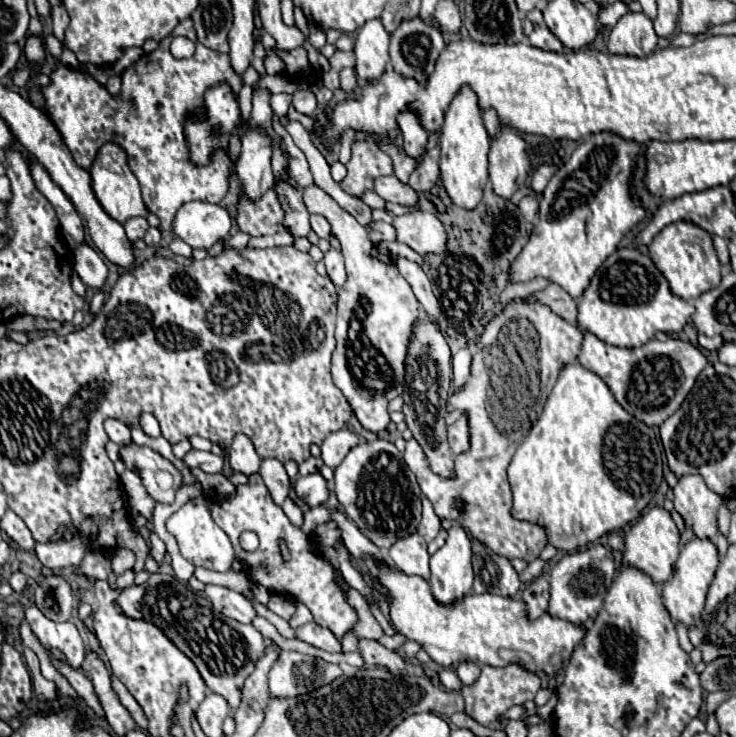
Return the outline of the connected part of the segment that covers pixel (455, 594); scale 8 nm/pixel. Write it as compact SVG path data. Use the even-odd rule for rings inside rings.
M453 525L445 545L431 555L431 589L439 603L453 603L473 587L471 537L461 525Z

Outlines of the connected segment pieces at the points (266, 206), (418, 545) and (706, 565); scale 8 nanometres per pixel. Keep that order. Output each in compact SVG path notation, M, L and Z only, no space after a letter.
M269 189L259 199L249 199L245 195L239 195L237 199L237 227L239 231L259 237L259 235L273 235L277 231L289 231L283 225L283 209L277 199L275 189Z
M409 533L405 537L399 537L391 545L389 557L395 563L395 567L401 569L403 573L421 575L423 579L429 579L427 543L419 533Z
M691 539L687 545L681 547L679 559L675 563L675 571L673 577L667 579L661 585L661 599L663 599L663 607L669 611L671 619L675 623L683 623L683 625L697 625L705 607L705 597L707 597L707 589L715 577L719 565L719 557L717 557L717 547L707 541L707 539Z

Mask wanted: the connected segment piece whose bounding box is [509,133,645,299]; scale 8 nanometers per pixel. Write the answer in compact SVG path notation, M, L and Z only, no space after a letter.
M613 133L591 135L573 151L543 191L531 237L509 265L511 283L545 277L565 289L573 299L581 297L597 267L617 249L621 237L645 217L645 209L629 193L629 177L637 151L635 141Z

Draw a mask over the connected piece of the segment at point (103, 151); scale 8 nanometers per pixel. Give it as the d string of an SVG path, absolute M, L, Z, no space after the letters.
M105 143L99 149L99 153L97 153L95 161L93 161L93 167L91 167L91 179L93 179L93 191L95 191L97 199L99 199L99 203L119 223L125 223L133 215L147 215L149 213L143 199L141 199L139 181L131 173L131 169L127 165L127 155L119 145Z

